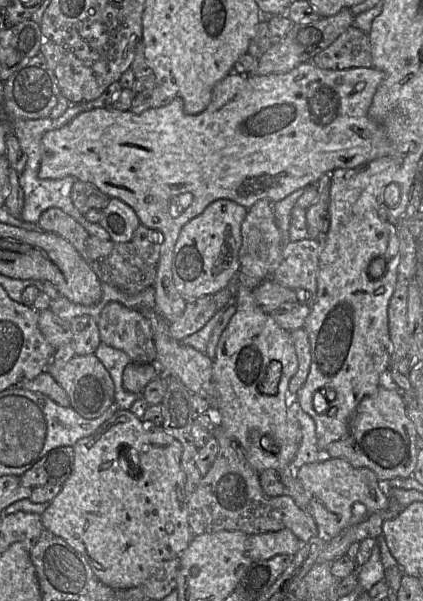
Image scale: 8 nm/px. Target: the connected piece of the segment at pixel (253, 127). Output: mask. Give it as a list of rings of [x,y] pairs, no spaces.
[[[311,61],[303,62],[294,69],[284,73],[272,73],[262,76],[254,74],[228,74],[217,82],[212,90],[208,107],[195,115],[186,114],[183,100],[175,97],[170,103],[158,108],[149,108],[140,114],[119,111],[108,107],[95,108],[77,115],[67,125],[46,132],[42,137],[43,154],[38,170],[40,179],[62,179],[72,176],[75,179],[94,184],[110,198],[118,198],[129,205],[137,214],[142,225],[161,234],[160,257],[156,264],[157,274],[153,284],[155,290],[155,311],[169,323],[177,320],[185,310],[186,301],[176,290],[172,278],[173,250],[182,227],[192,218],[203,212],[207,205],[217,199],[229,199],[245,208],[257,201],[266,199],[277,202],[298,189],[309,184],[316,184],[323,174],[331,174],[336,169],[354,168],[372,160],[388,156],[392,151],[384,129],[368,115],[373,96],[384,79],[384,73],[374,67],[353,67],[343,70],[322,69]]]

